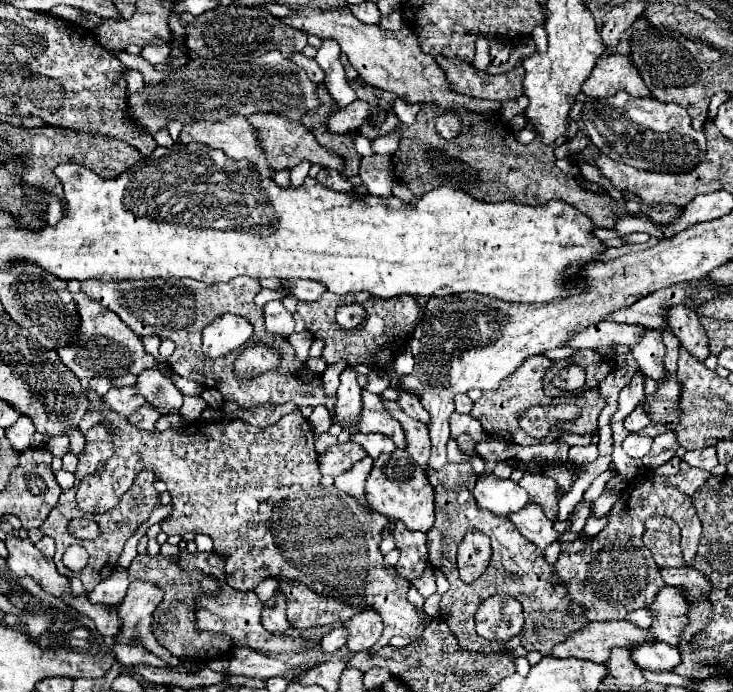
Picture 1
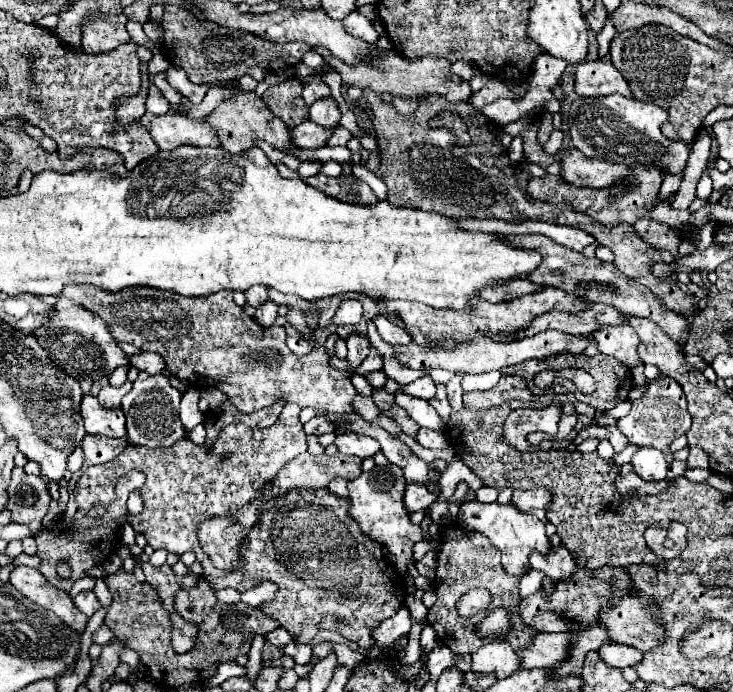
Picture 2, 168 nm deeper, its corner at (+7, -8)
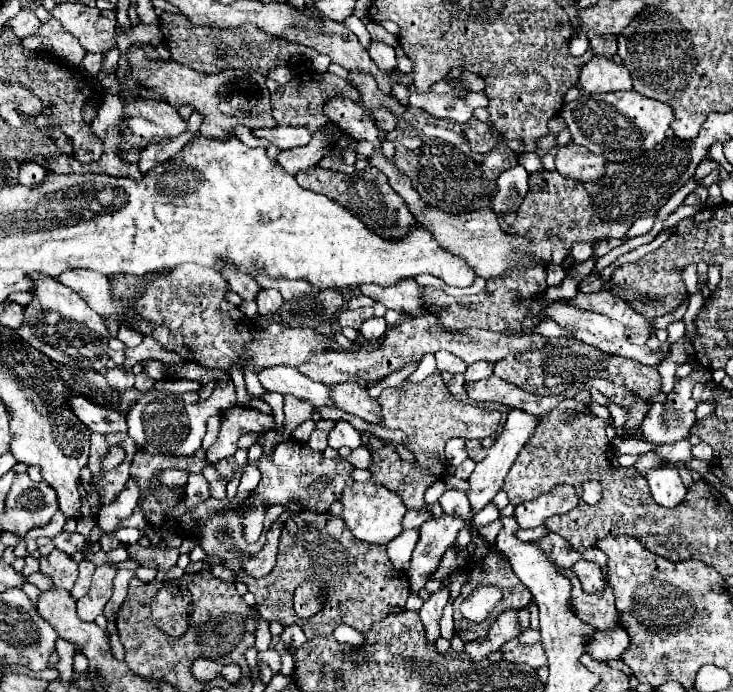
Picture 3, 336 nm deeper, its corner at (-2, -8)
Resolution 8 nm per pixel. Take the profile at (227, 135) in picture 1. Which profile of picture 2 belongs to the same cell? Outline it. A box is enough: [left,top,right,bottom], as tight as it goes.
[139,110,222,150]

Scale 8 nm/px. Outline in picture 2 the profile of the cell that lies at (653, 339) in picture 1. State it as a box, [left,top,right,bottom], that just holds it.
[592,326,642,366]

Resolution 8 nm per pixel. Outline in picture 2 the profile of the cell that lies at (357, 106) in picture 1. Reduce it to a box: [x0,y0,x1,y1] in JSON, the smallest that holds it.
[292,120,336,148]

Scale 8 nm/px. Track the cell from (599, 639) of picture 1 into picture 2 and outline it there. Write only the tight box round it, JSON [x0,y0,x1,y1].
[522,634,572,668]

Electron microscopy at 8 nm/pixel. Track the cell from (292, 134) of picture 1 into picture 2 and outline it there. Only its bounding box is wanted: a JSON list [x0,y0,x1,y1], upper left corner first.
[206,92,294,154]

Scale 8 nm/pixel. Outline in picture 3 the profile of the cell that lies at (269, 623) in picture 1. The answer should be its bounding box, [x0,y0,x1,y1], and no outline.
[281,624,307,648]

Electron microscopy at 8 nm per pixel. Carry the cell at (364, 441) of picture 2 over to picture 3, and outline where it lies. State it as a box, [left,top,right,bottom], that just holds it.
[327,420,361,450]

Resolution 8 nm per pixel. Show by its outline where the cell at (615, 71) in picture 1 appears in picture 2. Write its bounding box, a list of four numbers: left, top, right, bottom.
[574,60,632,98]

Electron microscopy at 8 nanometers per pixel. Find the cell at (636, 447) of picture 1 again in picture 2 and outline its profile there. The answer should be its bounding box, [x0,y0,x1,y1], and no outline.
[630,448,668,480]

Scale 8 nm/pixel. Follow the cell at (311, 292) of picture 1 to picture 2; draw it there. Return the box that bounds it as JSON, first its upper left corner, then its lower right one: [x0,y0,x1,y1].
[246,284,270,308]

